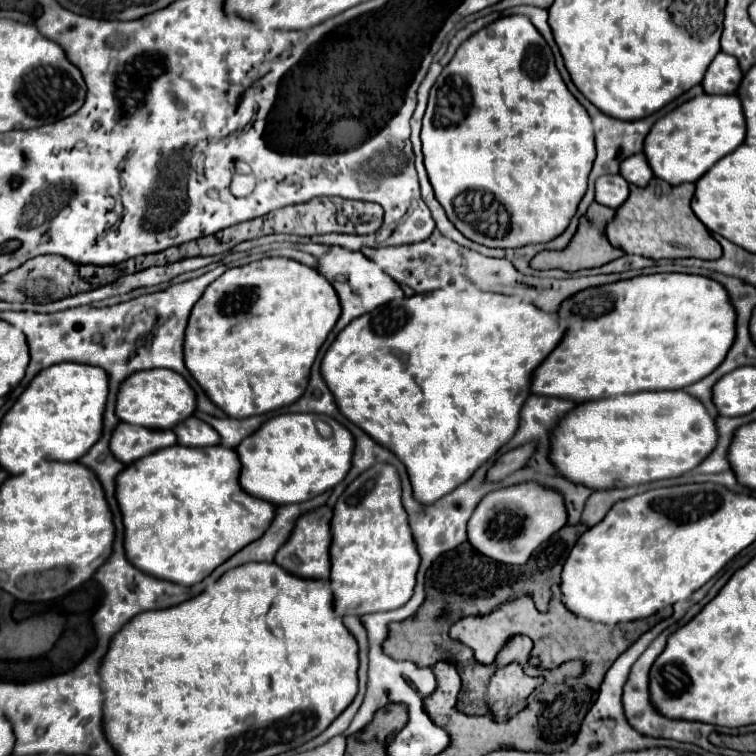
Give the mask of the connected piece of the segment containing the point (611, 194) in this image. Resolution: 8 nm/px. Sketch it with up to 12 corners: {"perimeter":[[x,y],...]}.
{"perimeter":[[603,176],[595,182],[595,200],[619,208],[629,196],[625,178]]}

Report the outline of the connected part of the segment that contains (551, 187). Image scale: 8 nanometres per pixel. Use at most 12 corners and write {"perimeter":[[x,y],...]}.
{"perimeter":[[527,16],[465,40],[423,154],[453,226],[551,242],[587,192],[587,110]]}

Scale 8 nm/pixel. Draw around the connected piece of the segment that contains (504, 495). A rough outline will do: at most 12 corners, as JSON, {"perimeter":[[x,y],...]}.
{"perimeter":[[537,482],[487,494],[471,546],[525,564],[567,524],[563,494]]}

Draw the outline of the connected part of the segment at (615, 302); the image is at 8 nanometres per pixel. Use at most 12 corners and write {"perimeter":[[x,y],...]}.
{"perimeter":[[651,274],[577,292],[531,392],[675,390],[735,342],[727,290]]}

